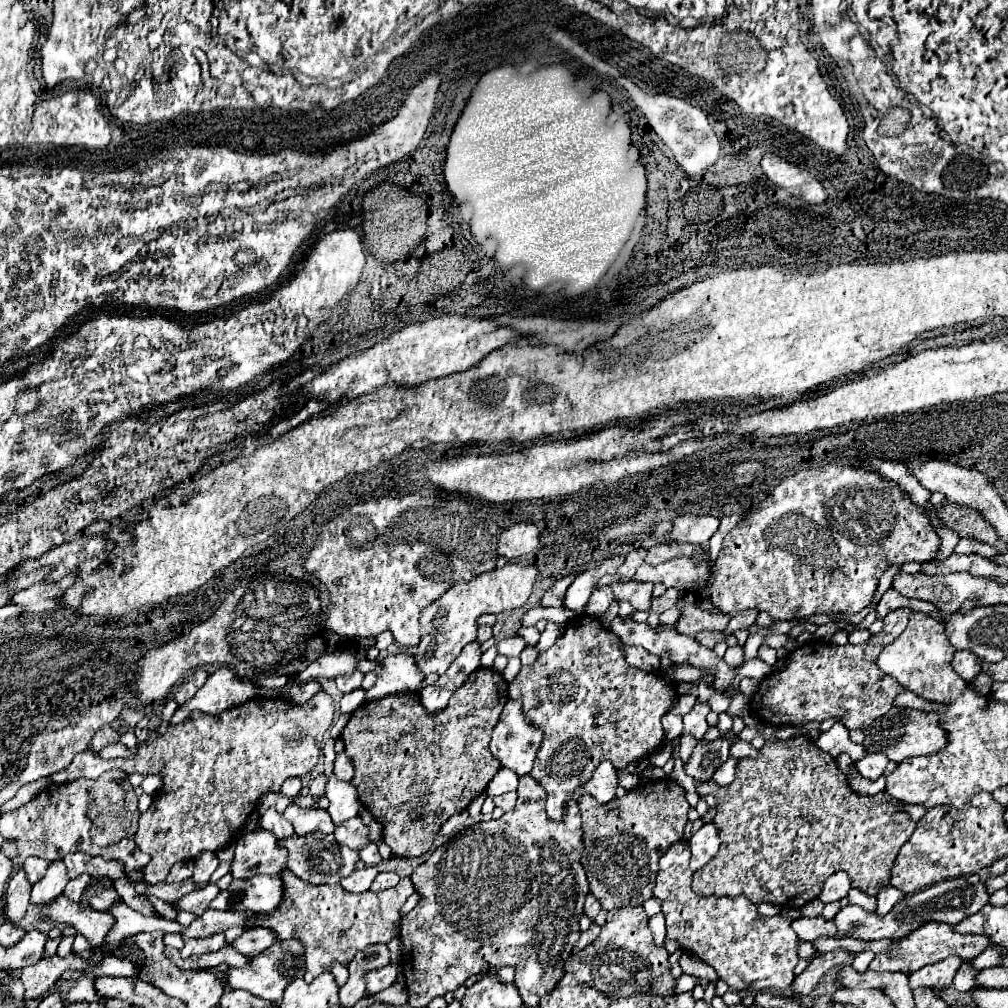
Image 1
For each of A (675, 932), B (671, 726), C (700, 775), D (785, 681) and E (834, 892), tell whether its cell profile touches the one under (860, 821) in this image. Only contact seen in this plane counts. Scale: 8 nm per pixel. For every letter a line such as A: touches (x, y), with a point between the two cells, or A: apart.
A: touches (720, 894)
B: apart
C: touches (704, 781)
D: touches (767, 723)
E: touches (833, 873)

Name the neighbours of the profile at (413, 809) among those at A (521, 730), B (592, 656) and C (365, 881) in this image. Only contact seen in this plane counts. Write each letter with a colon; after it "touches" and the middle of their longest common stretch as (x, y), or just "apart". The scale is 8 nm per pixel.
A: touches (491, 735)
B: touches (507, 691)
C: apart

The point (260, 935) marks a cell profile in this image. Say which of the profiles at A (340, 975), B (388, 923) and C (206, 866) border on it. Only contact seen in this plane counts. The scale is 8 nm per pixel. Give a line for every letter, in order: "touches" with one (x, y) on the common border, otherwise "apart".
A: apart
B: touches (270, 929)
C: apart

